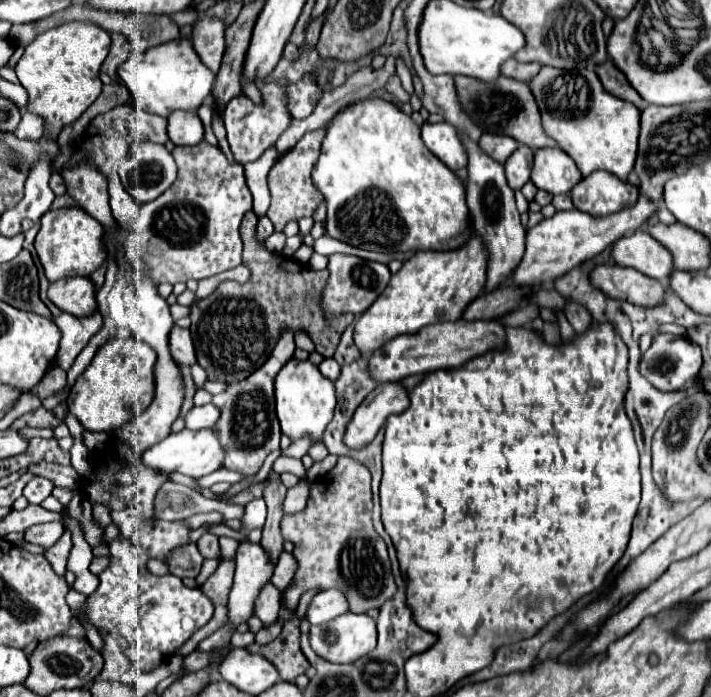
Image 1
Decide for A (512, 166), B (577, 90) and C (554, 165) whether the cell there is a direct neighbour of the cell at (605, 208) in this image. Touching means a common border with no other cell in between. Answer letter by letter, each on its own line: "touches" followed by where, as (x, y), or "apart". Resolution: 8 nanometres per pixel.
A: apart
B: touches (609, 172)
C: touches (575, 185)

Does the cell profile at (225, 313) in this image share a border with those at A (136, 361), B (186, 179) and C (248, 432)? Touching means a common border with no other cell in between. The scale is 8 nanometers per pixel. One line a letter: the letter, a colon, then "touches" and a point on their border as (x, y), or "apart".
A: apart
B: touches (240, 236)
C: touches (267, 357)

